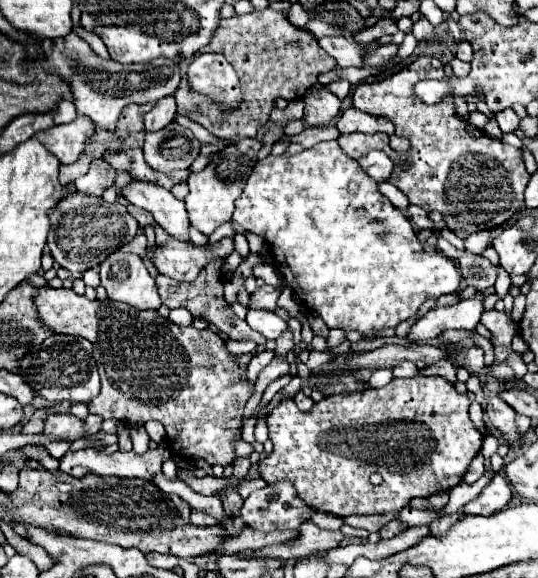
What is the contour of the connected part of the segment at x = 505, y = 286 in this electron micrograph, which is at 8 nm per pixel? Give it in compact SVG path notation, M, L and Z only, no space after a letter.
M497 266L497 282L495 282L495 292L499 298L503 298L511 288L511 278L507 276L507 272L503 272L501 266Z

